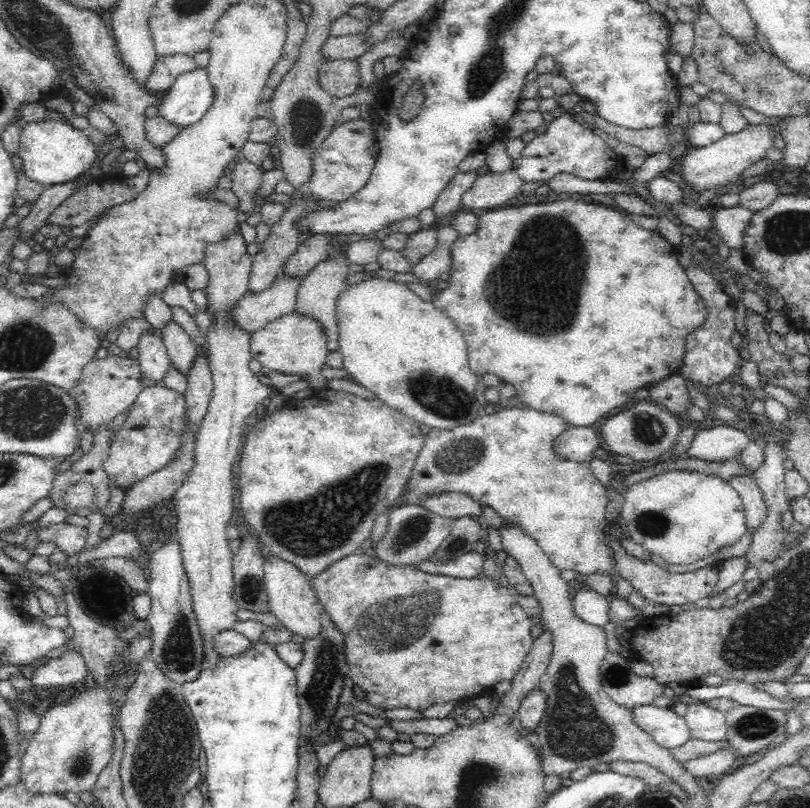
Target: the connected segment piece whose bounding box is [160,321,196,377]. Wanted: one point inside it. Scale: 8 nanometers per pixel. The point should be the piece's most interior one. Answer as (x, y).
(181, 350)

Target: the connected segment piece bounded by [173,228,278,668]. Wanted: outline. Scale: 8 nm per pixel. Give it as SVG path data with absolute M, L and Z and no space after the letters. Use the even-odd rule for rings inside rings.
M236 228L228 236L221 240L213 241L212 244L204 246L203 264L208 270L208 286L206 288L207 310L212 324L206 330L208 341L208 363L213 378L213 392L208 404L208 412L202 420L200 430L196 438L196 458L194 466L189 469L188 476L184 478L184 484L173 497L174 510L178 517L176 522L176 535L182 548L182 561L185 575L188 576L188 590L192 593L192 608L197 618L200 628L200 635L204 638L203 666L208 668L216 664L220 656L216 653L213 643L215 637L222 632L231 630L236 624L235 612L238 610L233 593L232 562L234 555L228 548L229 541L226 534L226 527L236 521L234 518L234 482L232 482L232 466L239 456L242 445L242 426L252 421L258 402L268 396L272 396L272 390L278 394L278 389L273 386L262 385L258 381L258 376L252 373L248 367L251 359L250 333L241 328L234 319L234 312L238 302L248 294L251 266L253 257L247 253L247 244L244 242L239 229Z

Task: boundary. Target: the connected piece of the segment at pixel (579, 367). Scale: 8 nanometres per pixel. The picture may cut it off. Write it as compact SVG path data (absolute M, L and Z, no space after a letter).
M558 198L549 203L527 202L515 207L494 208L477 216L477 229L469 235L459 235L451 246L450 278L447 288L437 292L431 303L452 318L460 329L468 349L468 360L474 373L494 374L502 382L512 384L519 405L552 413L573 427L590 427L614 408L630 402L634 390L650 388L670 375L678 373L683 363L685 340L707 318L704 301L696 293L691 281L678 265L678 249L668 243L657 229L647 230L636 225L629 213L595 202L572 201Z

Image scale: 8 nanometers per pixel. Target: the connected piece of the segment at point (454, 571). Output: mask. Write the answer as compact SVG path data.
M468 552L455 560L442 563L424 560L413 568L432 575L452 576L454 578L468 579L482 573L485 556L476 552Z

